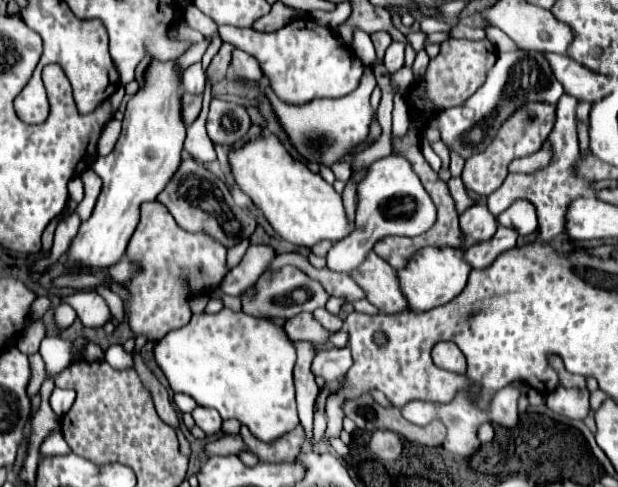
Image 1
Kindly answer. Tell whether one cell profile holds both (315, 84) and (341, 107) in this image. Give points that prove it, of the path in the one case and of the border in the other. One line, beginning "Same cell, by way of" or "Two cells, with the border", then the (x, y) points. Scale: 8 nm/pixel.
Two cells, with the border (267, 83), (271, 90), (279, 97), (279, 100), (294, 105), (303, 105), (316, 99), (342, 98), (354, 92), (362, 80), (363, 72), (367, 68)

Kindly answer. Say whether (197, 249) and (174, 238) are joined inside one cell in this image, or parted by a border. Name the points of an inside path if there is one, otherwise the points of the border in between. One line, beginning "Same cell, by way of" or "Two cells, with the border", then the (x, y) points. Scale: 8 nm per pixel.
Same cell, by way of (188, 240)

